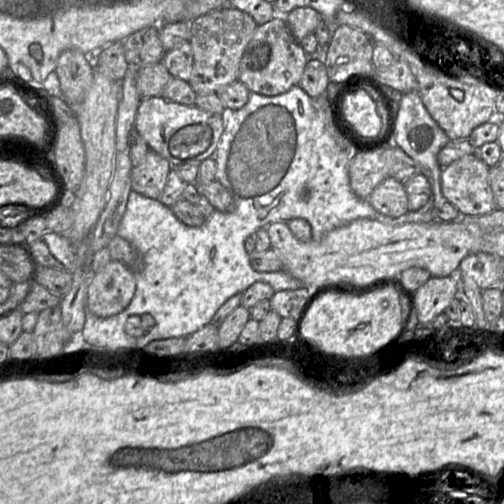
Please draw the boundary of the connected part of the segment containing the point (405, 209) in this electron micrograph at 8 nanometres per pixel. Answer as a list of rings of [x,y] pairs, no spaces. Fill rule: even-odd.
[[[394,177],[382,181],[368,199],[379,213],[390,218],[402,218],[410,211],[404,183]]]

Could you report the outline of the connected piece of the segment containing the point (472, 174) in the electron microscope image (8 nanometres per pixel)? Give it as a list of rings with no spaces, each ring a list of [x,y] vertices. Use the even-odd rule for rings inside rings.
[[[475,153],[467,154],[441,171],[441,190],[447,201],[454,204],[462,217],[482,216],[497,209],[489,184],[489,167]]]

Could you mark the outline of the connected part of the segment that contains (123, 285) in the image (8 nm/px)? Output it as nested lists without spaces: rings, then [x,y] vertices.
[[[111,259],[91,276],[87,309],[98,317],[113,316],[128,306],[135,290],[135,272],[123,262]]]

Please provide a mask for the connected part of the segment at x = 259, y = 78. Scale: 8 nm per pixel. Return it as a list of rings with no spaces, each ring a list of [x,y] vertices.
[[[277,15],[269,22],[256,27],[243,53],[238,80],[250,92],[264,96],[277,96],[299,85],[308,57],[289,31],[284,16]]]

